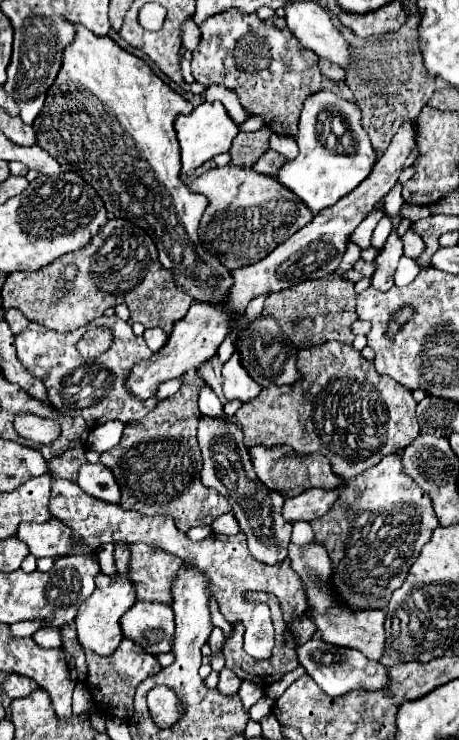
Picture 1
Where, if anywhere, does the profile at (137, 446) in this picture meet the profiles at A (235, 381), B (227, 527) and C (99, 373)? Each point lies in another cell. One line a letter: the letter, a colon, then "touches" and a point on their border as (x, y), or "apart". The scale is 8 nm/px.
A: apart
B: touches (219, 516)
C: touches (144, 416)

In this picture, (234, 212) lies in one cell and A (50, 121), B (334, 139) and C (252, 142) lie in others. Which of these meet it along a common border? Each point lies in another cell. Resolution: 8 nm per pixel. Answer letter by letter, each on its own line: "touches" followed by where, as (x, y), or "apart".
A: touches (198, 234)
B: touches (294, 194)
C: touches (240, 166)

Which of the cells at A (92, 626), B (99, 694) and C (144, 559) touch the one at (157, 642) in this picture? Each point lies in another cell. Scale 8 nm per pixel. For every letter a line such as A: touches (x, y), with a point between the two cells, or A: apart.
A: touches (122, 616)
B: touches (140, 646)
C: touches (153, 602)

